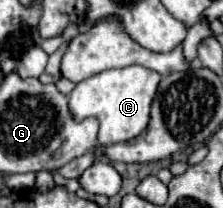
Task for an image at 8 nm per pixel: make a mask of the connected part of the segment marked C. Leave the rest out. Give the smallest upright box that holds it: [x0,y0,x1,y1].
[68,65,162,145]

